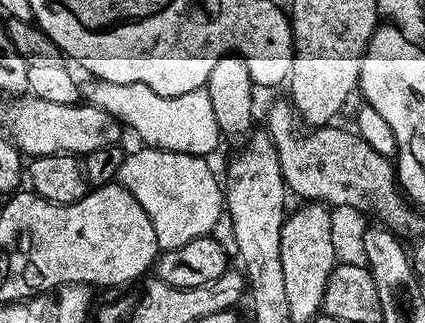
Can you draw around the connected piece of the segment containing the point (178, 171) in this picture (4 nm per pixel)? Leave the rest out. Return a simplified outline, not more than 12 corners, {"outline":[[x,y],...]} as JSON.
{"outline":[[147,145],[118,182],[161,248],[211,236],[222,183],[209,160]]}

